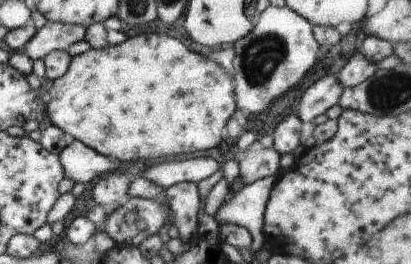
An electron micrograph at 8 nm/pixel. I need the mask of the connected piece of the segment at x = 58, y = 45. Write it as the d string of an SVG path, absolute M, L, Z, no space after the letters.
M46 22L23 47L30 59L44 59L54 50L67 51L68 47L83 40L85 27L66 25L60 22Z

